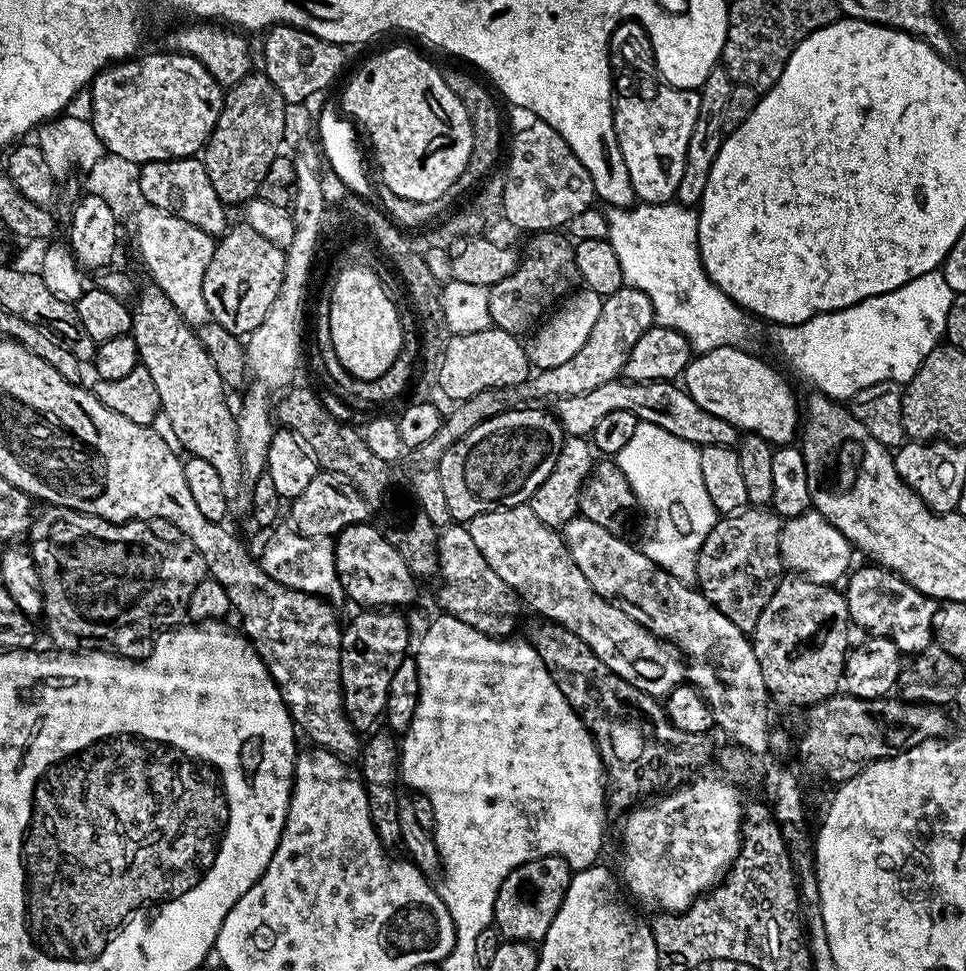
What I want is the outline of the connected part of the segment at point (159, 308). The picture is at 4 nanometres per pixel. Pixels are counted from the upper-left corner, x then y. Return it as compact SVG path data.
M151 282L145 284L134 300L130 333L140 355L140 364L150 370L150 378L154 378L160 411L163 419L168 419L169 430L176 435L175 443L181 449L184 447L188 456L206 458L206 462L218 470L218 479L222 481L228 501L236 502L240 491L243 488L245 491L246 477L236 433L236 416L233 409L232 412L228 409L228 400L224 397L225 382L197 336L197 329L182 319L163 290Z

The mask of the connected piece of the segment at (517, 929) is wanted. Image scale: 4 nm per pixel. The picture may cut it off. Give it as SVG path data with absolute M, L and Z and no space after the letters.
M543 856L526 862L514 870L502 882L493 908L494 927L504 940L543 941L554 914L566 898L566 890L572 881L573 869L560 856Z

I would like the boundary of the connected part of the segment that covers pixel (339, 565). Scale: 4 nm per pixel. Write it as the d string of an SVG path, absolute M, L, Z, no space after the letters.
M361 522L342 530L335 537L336 569L345 597L360 604L364 610L400 610L416 596L417 577L406 566L406 562L387 541L385 533L372 525Z

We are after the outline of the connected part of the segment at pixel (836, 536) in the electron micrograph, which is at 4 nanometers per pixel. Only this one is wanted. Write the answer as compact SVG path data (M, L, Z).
M809 510L781 523L780 559L784 561L785 569L797 576L819 584L839 585L853 567L852 556L854 549L850 541L820 512Z

